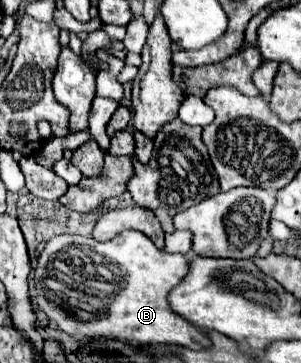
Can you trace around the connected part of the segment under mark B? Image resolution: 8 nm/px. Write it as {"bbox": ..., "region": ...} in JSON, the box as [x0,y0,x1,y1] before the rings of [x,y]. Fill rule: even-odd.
{"bbox":[34,231,208,347],"region":[[[120,231],[110,241],[56,235],[40,253],[34,289],[40,311],[68,335],[106,335],[140,345],[208,347],[204,331],[176,315],[166,295],[188,273],[188,259],[166,253],[140,231]]]}

